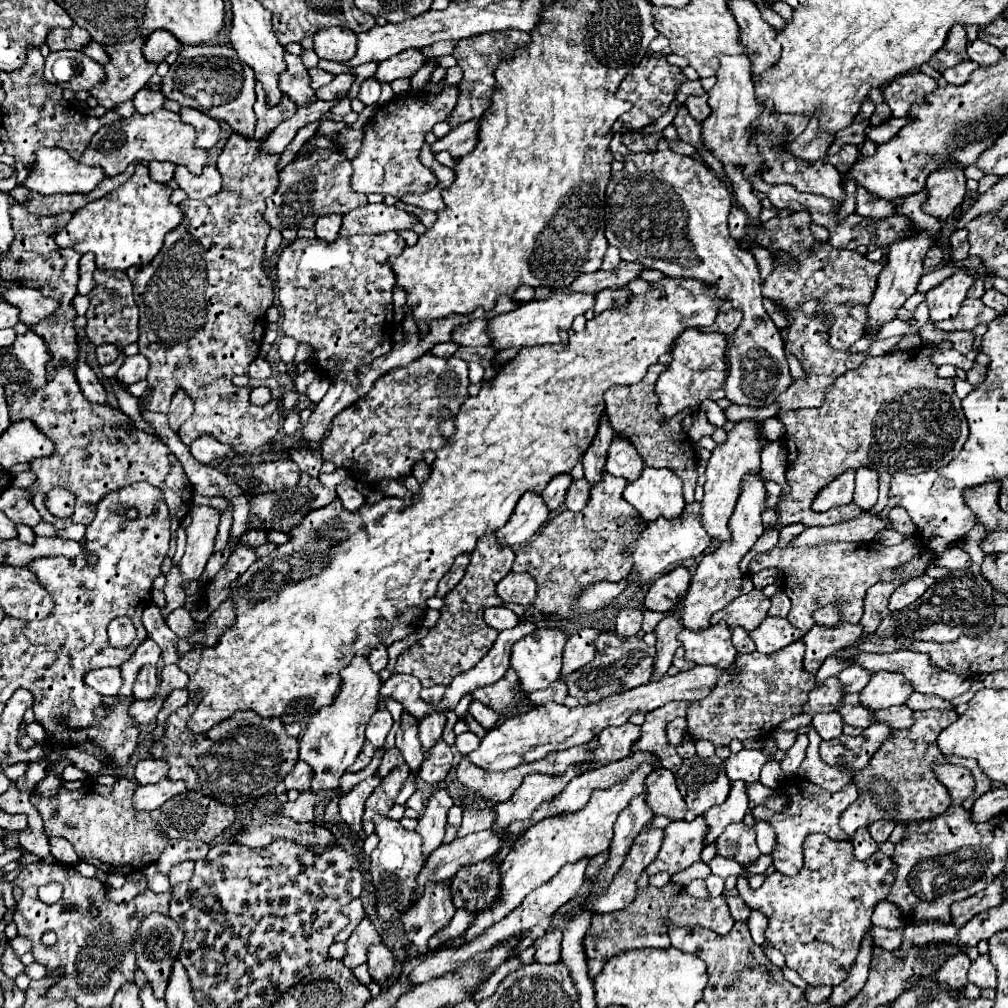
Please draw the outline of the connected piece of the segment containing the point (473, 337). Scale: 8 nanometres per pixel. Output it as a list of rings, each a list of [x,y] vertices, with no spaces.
[[[471,320],[453,330],[451,340],[461,346],[489,346],[491,336],[487,332],[489,320]]]

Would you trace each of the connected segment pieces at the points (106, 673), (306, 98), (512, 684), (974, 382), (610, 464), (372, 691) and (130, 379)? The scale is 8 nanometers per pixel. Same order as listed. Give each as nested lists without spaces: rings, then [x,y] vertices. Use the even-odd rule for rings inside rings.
[[[97,668],[93,672],[87,672],[85,682],[103,696],[117,696],[123,686],[119,668]]]
[[[285,54],[287,70],[281,74],[281,90],[297,105],[315,102],[317,97],[310,86],[308,69],[303,66],[301,56]]]
[[[509,668],[509,672],[499,682],[477,688],[473,692],[473,698],[481,700],[483,704],[487,704],[497,714],[517,712],[519,706],[523,704],[521,690],[517,688],[517,674],[511,668]]]
[[[974,363],[974,366],[966,373],[966,379],[972,386],[978,386],[984,379],[987,368],[978,363]]]
[[[617,434],[611,442],[605,470],[613,476],[623,476],[629,482],[633,482],[637,480],[637,476],[641,476],[641,468],[643,468],[643,460],[633,448],[633,444],[627,440],[627,436]]]
[[[355,654],[349,666],[341,670],[341,690],[337,692],[335,700],[317,710],[311,720],[307,722],[307,728],[301,736],[299,746],[299,758],[307,762],[313,770],[311,780],[311,792],[333,792],[339,788],[339,778],[347,772],[347,768],[355,762],[359,756],[363,742],[365,742],[365,726],[369,718],[379,710],[379,688],[381,688],[381,676],[375,674],[369,668],[367,656]]]
[[[135,354],[135,356],[125,358],[125,362],[123,362],[123,366],[119,368],[119,372],[117,372],[115,378],[117,378],[121,384],[131,386],[131,384],[135,384],[135,382],[139,382],[139,380],[145,380],[147,370],[149,370],[149,360],[147,360],[143,354]]]

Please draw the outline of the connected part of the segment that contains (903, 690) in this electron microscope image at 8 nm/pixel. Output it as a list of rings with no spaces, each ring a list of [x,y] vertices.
[[[877,672],[867,688],[861,692],[861,704],[871,710],[889,708],[895,704],[905,704],[913,694],[913,684],[901,672]]]

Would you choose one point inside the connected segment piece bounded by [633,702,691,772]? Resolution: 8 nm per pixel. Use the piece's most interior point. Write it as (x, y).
(653, 739)

